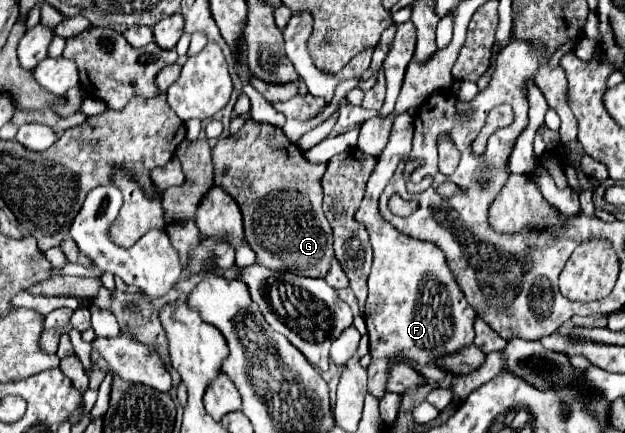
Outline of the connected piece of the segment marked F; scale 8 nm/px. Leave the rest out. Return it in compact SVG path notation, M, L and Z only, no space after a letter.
M405 112L405 114L397 116L397 120L393 124L389 144L385 146L385 150L377 158L375 172L371 174L371 178L367 182L365 198L357 210L357 220L365 224L373 249L373 262L371 274L369 274L369 298L365 304L365 324L367 324L369 340L371 340L371 344L369 344L371 364L367 366L367 378L369 378L367 388L369 388L369 394L375 396L377 400L381 400L385 396L389 368L391 368L391 364L395 364L391 358L405 358L405 360L417 362L419 366L433 366L433 364L437 364L437 358L457 354L465 346L473 344L473 320L477 316L475 310L467 304L459 286L455 284L455 278L451 276L451 272L447 268L443 252L431 242L417 242L417 240L397 232L379 214L377 200L379 200L383 188L387 186L387 182L391 180L391 176L395 174L397 164L411 152L411 140L413 140L413 118Z

